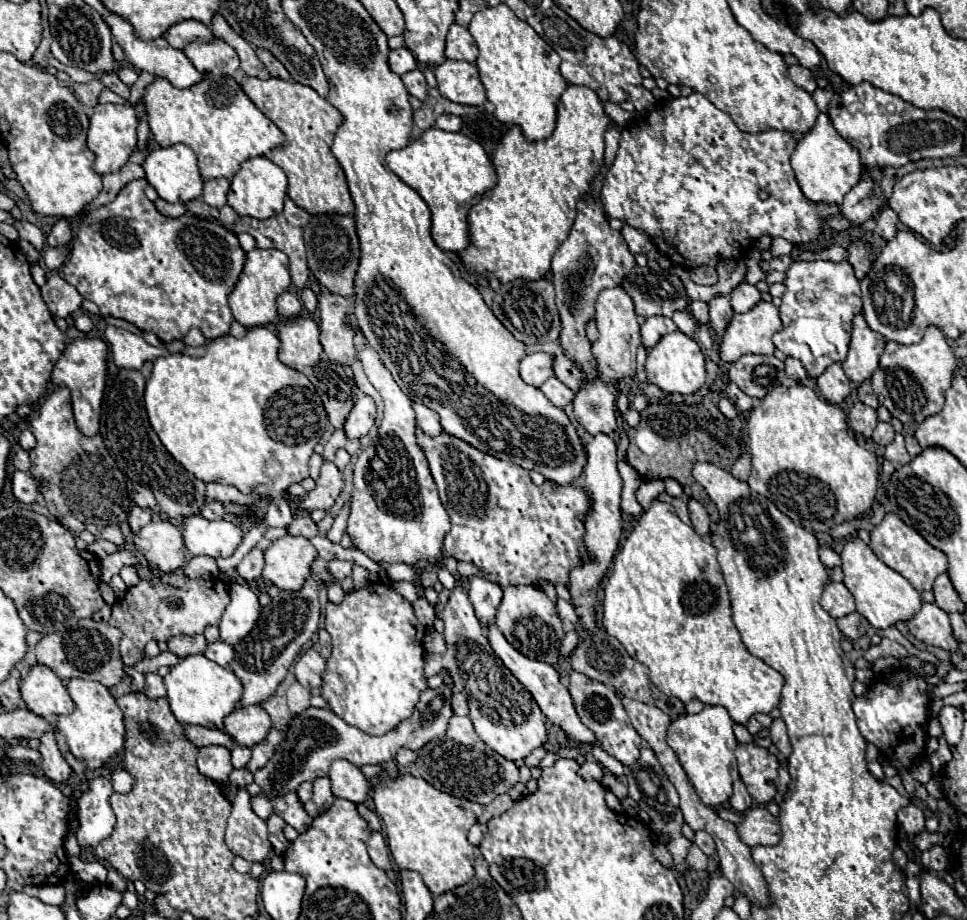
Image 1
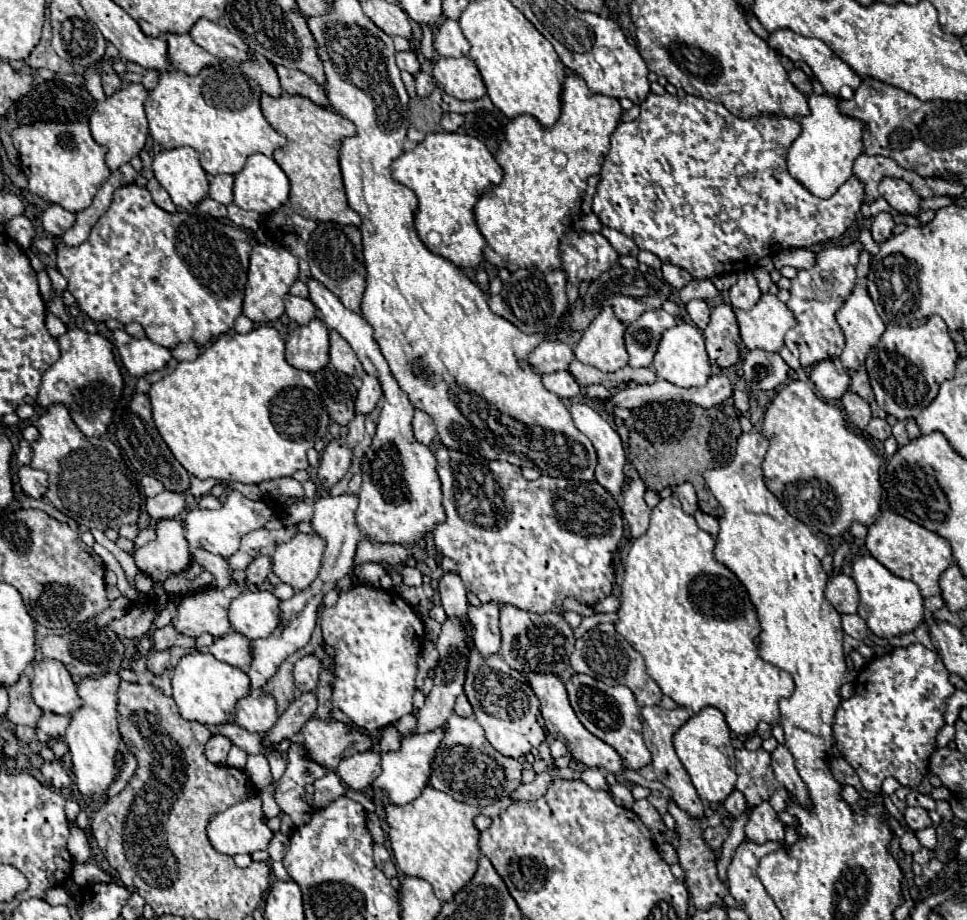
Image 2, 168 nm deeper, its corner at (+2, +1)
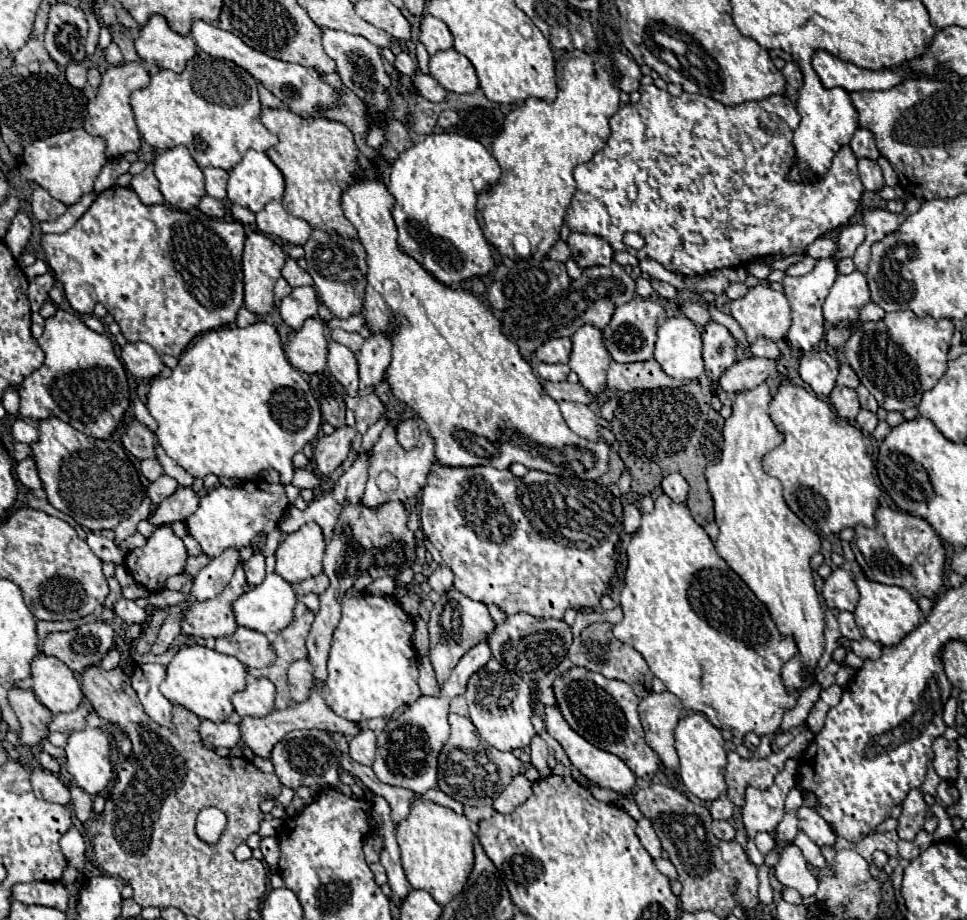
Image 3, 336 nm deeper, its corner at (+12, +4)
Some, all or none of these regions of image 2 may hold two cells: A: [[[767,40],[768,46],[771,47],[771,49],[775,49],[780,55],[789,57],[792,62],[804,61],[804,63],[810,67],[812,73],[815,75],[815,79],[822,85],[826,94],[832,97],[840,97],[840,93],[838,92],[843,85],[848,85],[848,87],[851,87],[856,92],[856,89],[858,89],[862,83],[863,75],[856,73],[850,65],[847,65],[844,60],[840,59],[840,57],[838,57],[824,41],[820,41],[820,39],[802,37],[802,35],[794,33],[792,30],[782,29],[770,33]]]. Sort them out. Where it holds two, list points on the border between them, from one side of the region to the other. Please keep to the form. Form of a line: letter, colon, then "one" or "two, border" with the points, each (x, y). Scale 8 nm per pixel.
A: one

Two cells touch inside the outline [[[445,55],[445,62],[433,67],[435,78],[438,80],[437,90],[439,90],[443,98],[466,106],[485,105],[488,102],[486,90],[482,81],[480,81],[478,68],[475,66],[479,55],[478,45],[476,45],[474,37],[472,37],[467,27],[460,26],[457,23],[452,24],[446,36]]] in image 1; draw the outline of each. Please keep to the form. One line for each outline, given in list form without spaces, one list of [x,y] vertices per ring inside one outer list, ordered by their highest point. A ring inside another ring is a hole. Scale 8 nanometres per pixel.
[[[452,24],[446,36],[445,55],[446,59],[476,63],[478,45],[467,27]]]
[[[446,59],[433,70],[438,80],[437,90],[443,98],[466,106],[482,106],[488,102],[475,63]]]

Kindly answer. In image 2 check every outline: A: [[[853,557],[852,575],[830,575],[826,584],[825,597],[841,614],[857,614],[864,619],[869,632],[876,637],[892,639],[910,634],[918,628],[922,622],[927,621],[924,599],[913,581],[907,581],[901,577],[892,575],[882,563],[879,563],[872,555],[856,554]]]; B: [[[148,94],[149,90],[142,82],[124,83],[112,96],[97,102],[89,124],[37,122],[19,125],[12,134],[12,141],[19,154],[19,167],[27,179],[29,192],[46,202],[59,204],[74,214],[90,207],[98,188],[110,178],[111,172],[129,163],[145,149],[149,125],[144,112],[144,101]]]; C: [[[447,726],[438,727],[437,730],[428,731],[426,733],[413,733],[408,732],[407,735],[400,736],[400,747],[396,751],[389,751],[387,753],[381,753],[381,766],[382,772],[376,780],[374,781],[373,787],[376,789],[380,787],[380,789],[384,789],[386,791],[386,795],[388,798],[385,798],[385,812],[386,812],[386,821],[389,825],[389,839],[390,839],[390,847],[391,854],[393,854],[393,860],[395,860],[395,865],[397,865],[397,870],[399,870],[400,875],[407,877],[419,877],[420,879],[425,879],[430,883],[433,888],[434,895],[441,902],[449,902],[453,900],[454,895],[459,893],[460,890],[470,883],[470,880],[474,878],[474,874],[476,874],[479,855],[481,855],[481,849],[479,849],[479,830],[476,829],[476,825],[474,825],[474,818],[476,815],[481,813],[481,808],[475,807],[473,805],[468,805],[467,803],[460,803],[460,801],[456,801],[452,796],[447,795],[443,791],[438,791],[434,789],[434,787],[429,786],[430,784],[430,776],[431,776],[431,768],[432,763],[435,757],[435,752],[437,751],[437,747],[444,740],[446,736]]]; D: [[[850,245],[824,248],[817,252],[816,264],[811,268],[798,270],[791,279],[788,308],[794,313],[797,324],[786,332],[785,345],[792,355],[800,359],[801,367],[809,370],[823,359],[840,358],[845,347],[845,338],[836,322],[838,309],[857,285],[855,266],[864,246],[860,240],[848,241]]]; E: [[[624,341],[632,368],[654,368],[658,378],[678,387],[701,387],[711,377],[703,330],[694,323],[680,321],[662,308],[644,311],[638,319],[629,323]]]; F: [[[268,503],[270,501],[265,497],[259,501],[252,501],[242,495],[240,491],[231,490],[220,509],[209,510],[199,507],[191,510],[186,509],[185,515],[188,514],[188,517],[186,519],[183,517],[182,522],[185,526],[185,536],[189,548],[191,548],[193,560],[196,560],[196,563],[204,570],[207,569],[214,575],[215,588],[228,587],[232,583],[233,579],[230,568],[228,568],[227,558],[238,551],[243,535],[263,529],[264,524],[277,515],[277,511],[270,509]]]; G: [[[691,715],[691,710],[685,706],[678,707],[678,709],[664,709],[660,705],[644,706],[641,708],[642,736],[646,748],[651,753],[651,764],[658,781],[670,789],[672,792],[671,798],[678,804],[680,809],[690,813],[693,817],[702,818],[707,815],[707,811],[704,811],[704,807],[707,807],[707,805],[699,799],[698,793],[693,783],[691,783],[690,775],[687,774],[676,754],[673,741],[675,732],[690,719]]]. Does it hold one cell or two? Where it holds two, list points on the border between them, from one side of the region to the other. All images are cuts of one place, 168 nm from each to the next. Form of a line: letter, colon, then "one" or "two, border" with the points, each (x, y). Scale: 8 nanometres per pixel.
A: two, border (851, 576), (859, 595), (857, 613)
B: two, border (89, 124), (91, 136), (106, 148), (104, 158), (107, 167), (111, 171)
C: two, border (428, 786), (417, 797), (404, 804), (396, 805), (388, 801), (386, 802)
D: one
E: two, border (678, 319), (673, 326), (661, 335), (652, 359), (653, 367)
F: two, border (191, 550), (201, 547), (226, 558)
G: one

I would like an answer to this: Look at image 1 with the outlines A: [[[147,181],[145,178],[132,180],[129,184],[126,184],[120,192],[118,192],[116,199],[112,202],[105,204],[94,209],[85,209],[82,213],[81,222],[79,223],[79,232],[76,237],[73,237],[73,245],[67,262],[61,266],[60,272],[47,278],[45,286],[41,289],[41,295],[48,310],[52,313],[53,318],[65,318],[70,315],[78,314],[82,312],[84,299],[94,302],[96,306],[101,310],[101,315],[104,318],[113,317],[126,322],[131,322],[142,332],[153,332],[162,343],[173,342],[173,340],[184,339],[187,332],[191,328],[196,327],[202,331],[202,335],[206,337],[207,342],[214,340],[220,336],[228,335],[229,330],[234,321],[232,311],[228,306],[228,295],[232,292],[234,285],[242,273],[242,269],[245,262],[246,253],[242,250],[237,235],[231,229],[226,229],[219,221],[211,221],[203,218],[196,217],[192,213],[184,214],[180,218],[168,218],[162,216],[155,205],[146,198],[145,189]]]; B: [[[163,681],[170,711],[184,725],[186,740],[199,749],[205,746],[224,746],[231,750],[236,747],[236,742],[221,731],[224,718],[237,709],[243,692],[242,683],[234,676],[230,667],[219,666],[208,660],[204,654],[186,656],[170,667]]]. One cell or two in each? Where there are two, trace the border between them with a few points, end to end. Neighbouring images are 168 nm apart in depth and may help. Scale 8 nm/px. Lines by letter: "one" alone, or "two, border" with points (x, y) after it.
A: two, border (59, 272), (72, 285), (85, 298)
B: two, border (184, 725), (203, 725), (220, 729)

